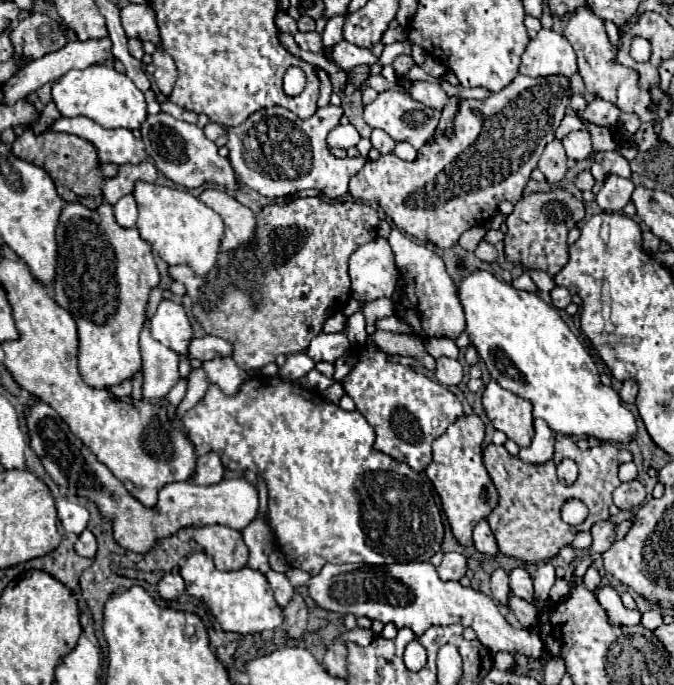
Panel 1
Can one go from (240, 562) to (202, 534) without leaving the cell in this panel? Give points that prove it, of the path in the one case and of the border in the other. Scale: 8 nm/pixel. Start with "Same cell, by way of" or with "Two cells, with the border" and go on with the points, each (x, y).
Same cell, by way of (237, 564), (228, 562)

